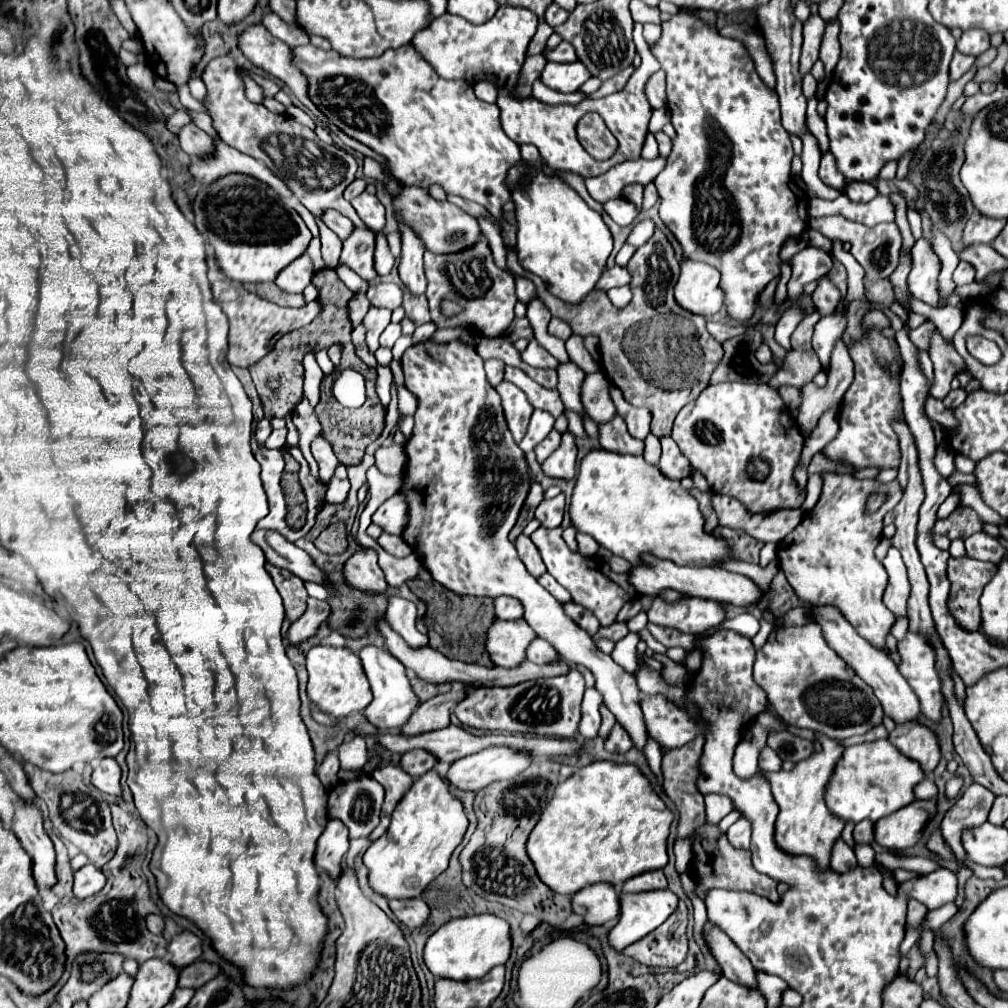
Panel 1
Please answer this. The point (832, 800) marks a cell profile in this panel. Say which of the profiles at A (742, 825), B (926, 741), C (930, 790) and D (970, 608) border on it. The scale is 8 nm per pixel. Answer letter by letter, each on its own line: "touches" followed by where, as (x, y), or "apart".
A: apart
B: touches (907, 756)
C: touches (917, 784)
D: apart

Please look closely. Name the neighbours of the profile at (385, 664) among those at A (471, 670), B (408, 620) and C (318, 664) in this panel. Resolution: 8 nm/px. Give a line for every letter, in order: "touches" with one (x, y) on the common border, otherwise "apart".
A: touches (396, 658)
B: apart
C: touches (368, 681)

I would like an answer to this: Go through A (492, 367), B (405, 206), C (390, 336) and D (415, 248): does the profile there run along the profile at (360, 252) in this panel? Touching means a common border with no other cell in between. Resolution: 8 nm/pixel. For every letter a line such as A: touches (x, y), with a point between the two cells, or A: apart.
A: apart
B: apart
C: apart
D: apart

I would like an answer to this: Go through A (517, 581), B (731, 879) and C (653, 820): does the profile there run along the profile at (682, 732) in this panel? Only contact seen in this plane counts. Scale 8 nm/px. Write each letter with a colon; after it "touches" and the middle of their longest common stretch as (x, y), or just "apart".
A: touches (643, 715)
B: touches (683, 745)
C: apart

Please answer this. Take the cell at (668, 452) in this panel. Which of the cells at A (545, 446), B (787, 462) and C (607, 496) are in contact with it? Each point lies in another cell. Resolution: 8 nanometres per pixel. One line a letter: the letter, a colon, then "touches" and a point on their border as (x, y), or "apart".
A: apart
B: touches (681, 452)
C: touches (665, 474)

